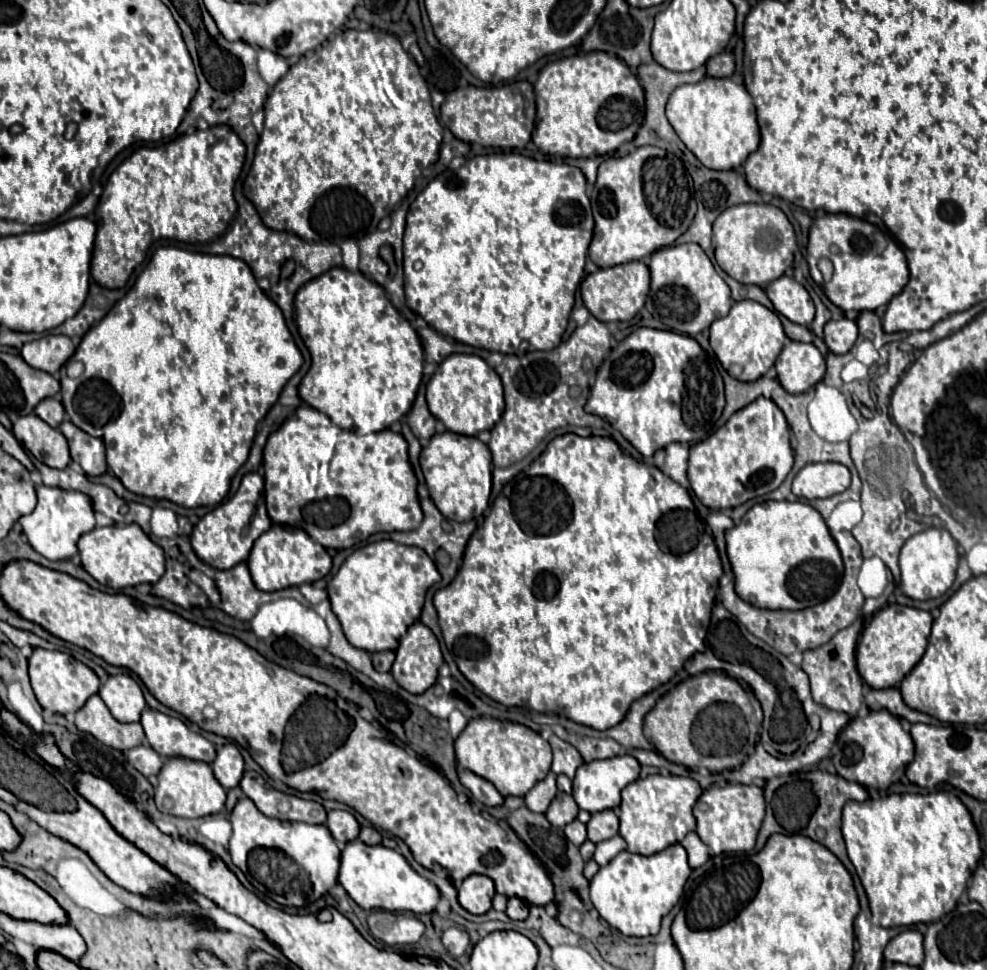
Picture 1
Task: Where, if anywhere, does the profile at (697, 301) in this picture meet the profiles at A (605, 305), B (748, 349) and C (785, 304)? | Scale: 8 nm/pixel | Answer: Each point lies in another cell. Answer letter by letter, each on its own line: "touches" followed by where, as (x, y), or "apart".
A: touches (650, 280)
B: touches (720, 316)
C: apart

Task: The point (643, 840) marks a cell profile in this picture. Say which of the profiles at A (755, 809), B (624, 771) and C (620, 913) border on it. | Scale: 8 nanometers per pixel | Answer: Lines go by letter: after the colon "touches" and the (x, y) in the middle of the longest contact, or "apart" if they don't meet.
A: touches (692, 810)
B: touches (623, 789)
C: touches (654, 852)

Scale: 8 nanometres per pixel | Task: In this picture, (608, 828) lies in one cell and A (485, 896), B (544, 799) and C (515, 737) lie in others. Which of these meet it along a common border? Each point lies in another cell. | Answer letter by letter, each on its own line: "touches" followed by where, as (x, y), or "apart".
A: apart
B: apart
C: apart

